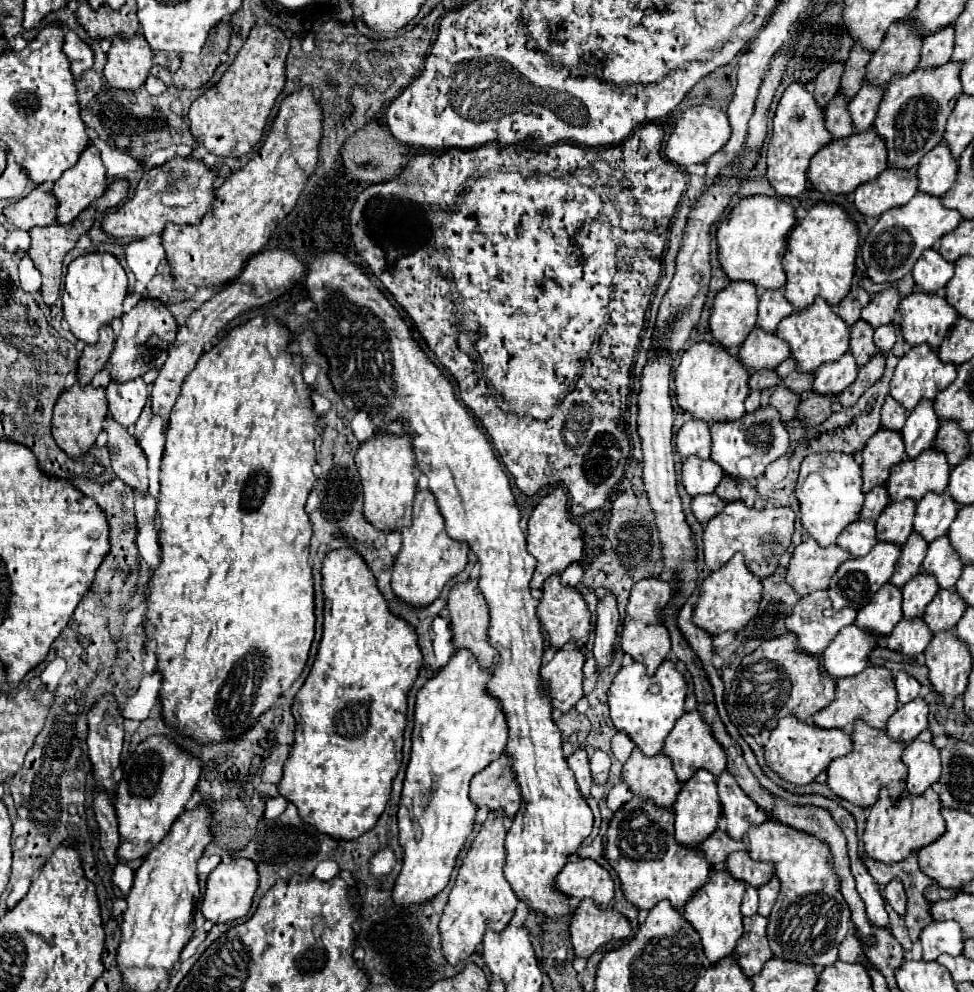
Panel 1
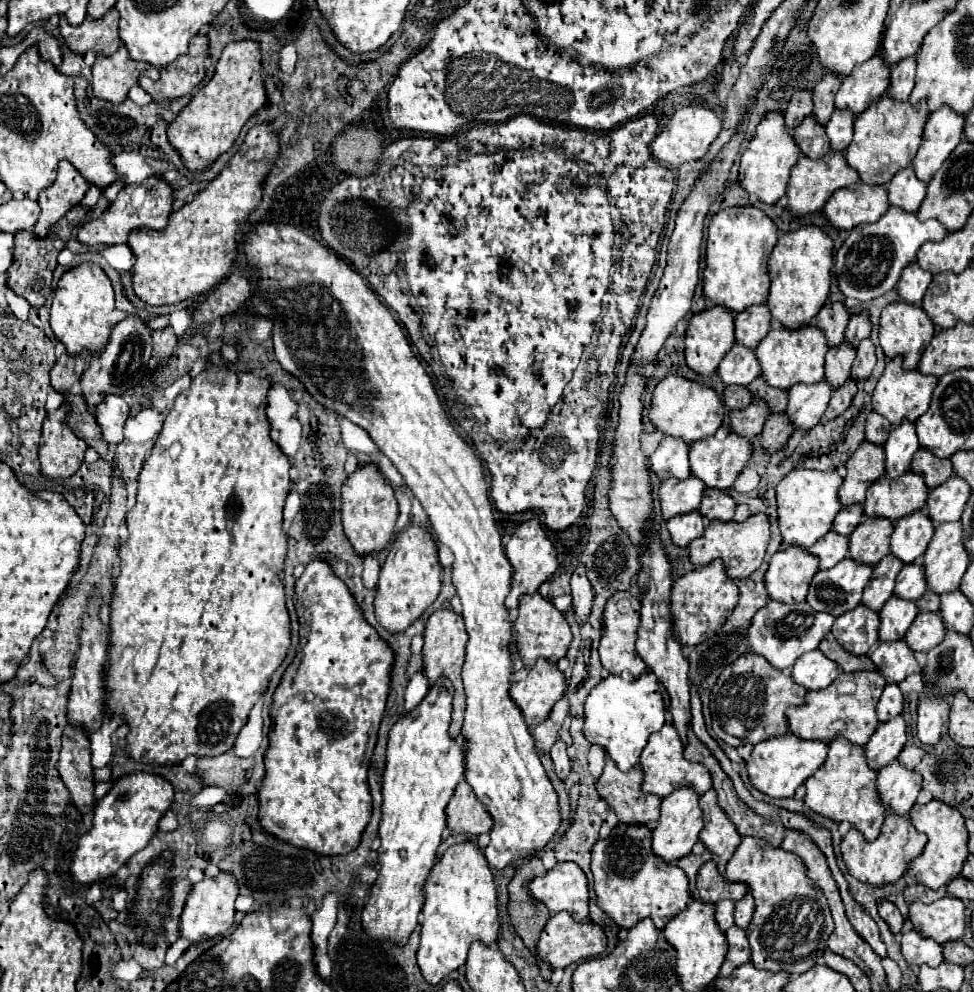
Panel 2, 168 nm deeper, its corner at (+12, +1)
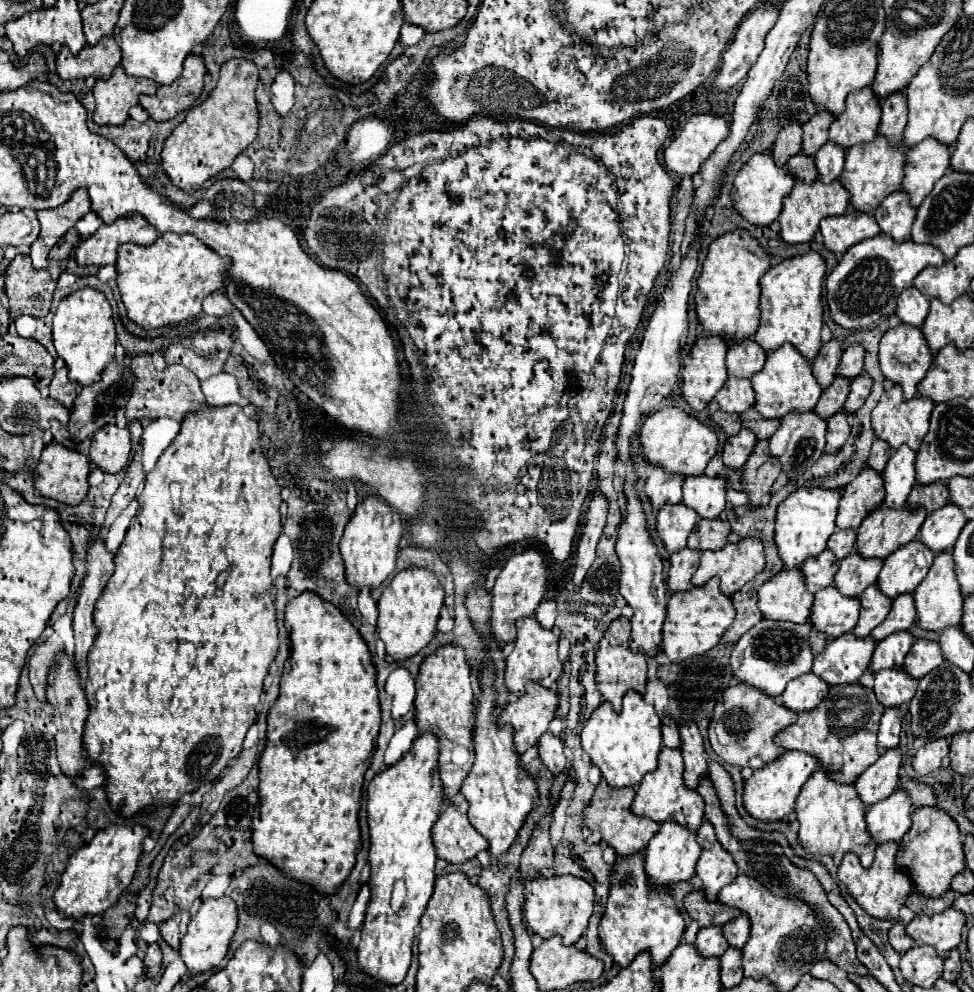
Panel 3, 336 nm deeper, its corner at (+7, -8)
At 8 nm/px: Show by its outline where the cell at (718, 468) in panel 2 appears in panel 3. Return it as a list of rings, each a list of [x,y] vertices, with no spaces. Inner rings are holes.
[[[702,473],[700,477],[688,477],[684,481],[682,503],[696,509],[700,517],[712,519],[718,517],[726,507],[726,489],[728,481],[720,475],[710,477]]]

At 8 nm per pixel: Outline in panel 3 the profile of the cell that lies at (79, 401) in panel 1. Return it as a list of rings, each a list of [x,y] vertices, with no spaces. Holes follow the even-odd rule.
[[[52,441],[44,447],[40,463],[34,471],[34,489],[44,497],[58,499],[68,505],[78,505],[88,493],[88,473],[90,473],[90,467],[88,467],[88,457],[84,453],[72,451]]]

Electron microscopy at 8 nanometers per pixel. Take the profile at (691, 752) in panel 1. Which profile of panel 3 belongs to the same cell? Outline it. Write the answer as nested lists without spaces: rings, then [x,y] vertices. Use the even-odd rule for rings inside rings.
[[[664,747],[658,757],[658,767],[652,773],[646,773],[642,783],[638,785],[632,811],[636,815],[650,817],[658,823],[674,817],[680,825],[688,827],[690,831],[696,831],[700,827],[700,821],[704,819],[704,799],[696,789],[684,789],[682,771],[684,771],[684,763],[680,757],[680,749]]]

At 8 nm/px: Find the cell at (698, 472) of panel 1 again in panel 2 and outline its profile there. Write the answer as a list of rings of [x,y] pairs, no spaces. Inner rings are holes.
[[[689,476],[687,480],[663,480],[659,488],[659,502],[663,520],[667,522],[673,516],[689,514],[699,508],[699,500],[703,496],[703,484]]]

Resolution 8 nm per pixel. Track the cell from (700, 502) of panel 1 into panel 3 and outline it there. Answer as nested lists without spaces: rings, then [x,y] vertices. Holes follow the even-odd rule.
[[[688,547],[680,549],[680,553],[670,555],[672,567],[670,567],[670,577],[668,577],[666,585],[672,593],[688,589],[688,583],[690,583],[694,571],[698,569],[700,557],[702,557],[700,549],[688,549]]]

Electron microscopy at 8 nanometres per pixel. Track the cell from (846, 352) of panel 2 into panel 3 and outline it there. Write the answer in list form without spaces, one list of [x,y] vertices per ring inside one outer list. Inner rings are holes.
[[[834,377],[832,385],[822,391],[822,397],[820,397],[818,405],[814,407],[814,411],[824,419],[832,417],[836,411],[842,409],[844,401],[848,397],[848,387],[850,387],[850,381],[844,381],[844,377]]]

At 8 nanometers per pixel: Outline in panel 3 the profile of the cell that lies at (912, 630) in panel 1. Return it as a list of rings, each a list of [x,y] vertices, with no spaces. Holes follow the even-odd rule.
[[[882,669],[876,673],[874,693],[884,707],[900,707],[914,697],[916,685],[918,681],[902,669]]]

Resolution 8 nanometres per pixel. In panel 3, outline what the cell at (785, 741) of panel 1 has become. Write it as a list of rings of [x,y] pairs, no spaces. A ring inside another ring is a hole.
[[[786,751],[776,761],[764,765],[764,769],[756,769],[752,777],[744,785],[744,807],[746,811],[760,819],[760,821],[778,821],[784,819],[796,805],[796,797],[808,777],[820,769],[820,761],[816,757],[800,753],[800,751]]]

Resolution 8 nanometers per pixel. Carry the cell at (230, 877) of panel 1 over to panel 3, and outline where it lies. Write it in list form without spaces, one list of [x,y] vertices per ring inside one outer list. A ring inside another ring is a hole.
[[[230,897],[202,899],[202,905],[200,905],[198,913],[192,917],[192,921],[188,923],[188,929],[186,929],[184,937],[180,939],[180,949],[178,949],[188,971],[202,973],[202,971],[208,971],[208,969],[220,965],[220,961],[228,953],[228,945],[236,931],[236,925],[238,925],[236,903]]]

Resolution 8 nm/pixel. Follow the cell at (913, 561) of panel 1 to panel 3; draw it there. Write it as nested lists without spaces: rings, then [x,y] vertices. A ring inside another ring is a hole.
[[[876,583],[870,585],[860,595],[860,601],[862,601],[862,609],[860,609],[858,625],[854,627],[854,635],[856,637],[866,637],[866,635],[872,633],[872,629],[876,625],[880,625],[886,619],[886,615],[892,609],[892,601],[888,601],[884,597],[884,593],[880,593],[880,589],[876,589]]]

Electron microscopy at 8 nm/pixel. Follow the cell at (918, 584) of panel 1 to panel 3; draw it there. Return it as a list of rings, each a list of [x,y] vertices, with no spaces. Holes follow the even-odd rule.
[[[910,631],[892,633],[892,637],[884,637],[884,641],[878,641],[870,663],[872,671],[880,671],[886,667],[900,667],[912,643],[914,643],[914,637],[910,635]]]

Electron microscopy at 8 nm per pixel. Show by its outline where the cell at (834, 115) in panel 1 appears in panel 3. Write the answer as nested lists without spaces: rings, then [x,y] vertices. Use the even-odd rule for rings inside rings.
[[[796,153],[788,163],[786,163],[788,171],[794,173],[794,177],[806,181],[806,183],[812,183],[818,179],[818,173],[816,173],[816,163],[814,163],[814,157],[804,157],[804,153]]]

